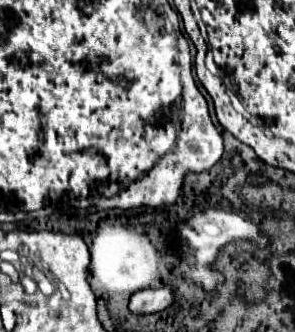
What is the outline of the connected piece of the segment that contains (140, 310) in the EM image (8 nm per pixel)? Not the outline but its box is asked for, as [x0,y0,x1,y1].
[130,284,174,314]

